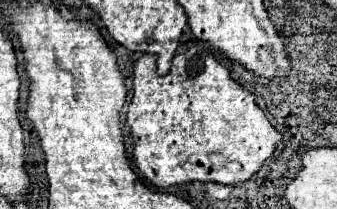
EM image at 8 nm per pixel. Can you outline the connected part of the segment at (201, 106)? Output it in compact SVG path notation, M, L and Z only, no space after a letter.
M190 47L172 59L170 73L160 77L156 73L156 57L144 53L134 67L134 97L128 105L126 127L132 137L132 153L140 173L152 185L164 189L188 181L212 181L222 185L238 185L248 181L266 159L276 151L282 133L272 127L266 113L258 107L256 95L246 91L230 77L230 71L204 49Z

